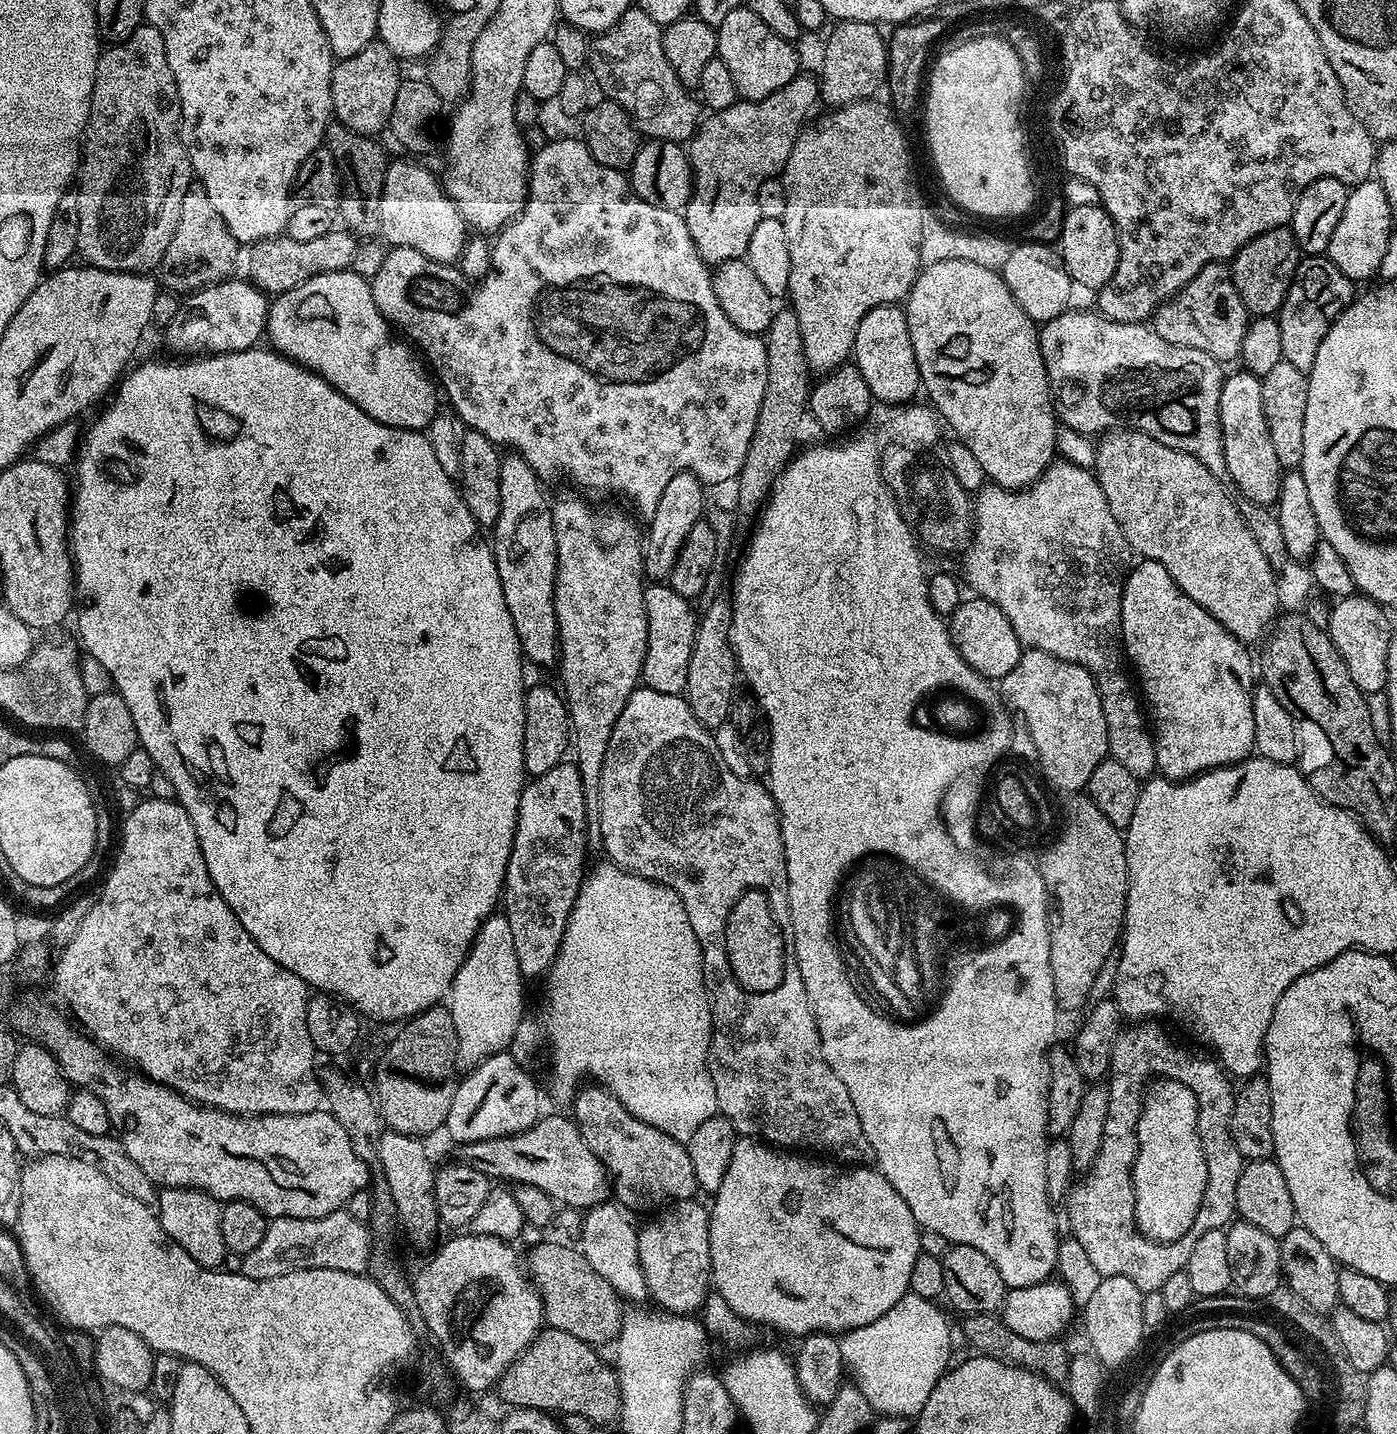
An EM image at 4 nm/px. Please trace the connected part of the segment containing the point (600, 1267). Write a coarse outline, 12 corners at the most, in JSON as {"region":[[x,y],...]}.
{"region":[[616,1202],[583,1213],[578,1247],[617,1295],[648,1288],[638,1228]]}

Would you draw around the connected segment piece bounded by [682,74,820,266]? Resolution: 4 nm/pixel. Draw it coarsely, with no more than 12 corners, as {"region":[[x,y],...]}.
{"region":[[815,75],[712,112],[682,215],[709,266],[747,257]]}

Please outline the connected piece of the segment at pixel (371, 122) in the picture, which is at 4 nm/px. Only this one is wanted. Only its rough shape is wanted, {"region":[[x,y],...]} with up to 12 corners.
{"region":[[373,42],[332,70],[339,123],[371,136],[389,127],[402,79]]}

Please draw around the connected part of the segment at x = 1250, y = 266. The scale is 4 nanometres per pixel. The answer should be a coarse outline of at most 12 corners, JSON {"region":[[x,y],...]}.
{"region":[[1288,226],[1236,251],[1232,281],[1253,317],[1279,313],[1301,259]]}

